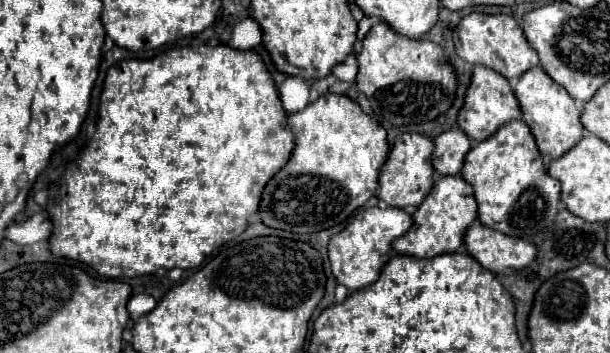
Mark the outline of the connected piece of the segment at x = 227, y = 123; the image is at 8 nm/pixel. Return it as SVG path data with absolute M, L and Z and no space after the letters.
M175 46L161 52L149 60L123 60L107 70L103 92L99 100L99 122L93 138L85 142L75 164L67 164L59 184L49 186L47 200L47 216L53 224L53 232L49 236L49 250L53 256L63 256L69 260L83 262L91 266L99 276L105 278L133 278L151 274L159 268L197 268L201 262L217 250L221 244L239 236L247 228L247 218L257 212L257 204L261 200L261 188L267 184L269 176L287 164L289 152L293 150L293 134L285 124L287 114L281 106L281 100L275 90L275 82L267 68L263 66L259 54L251 50L235 50L229 46Z

